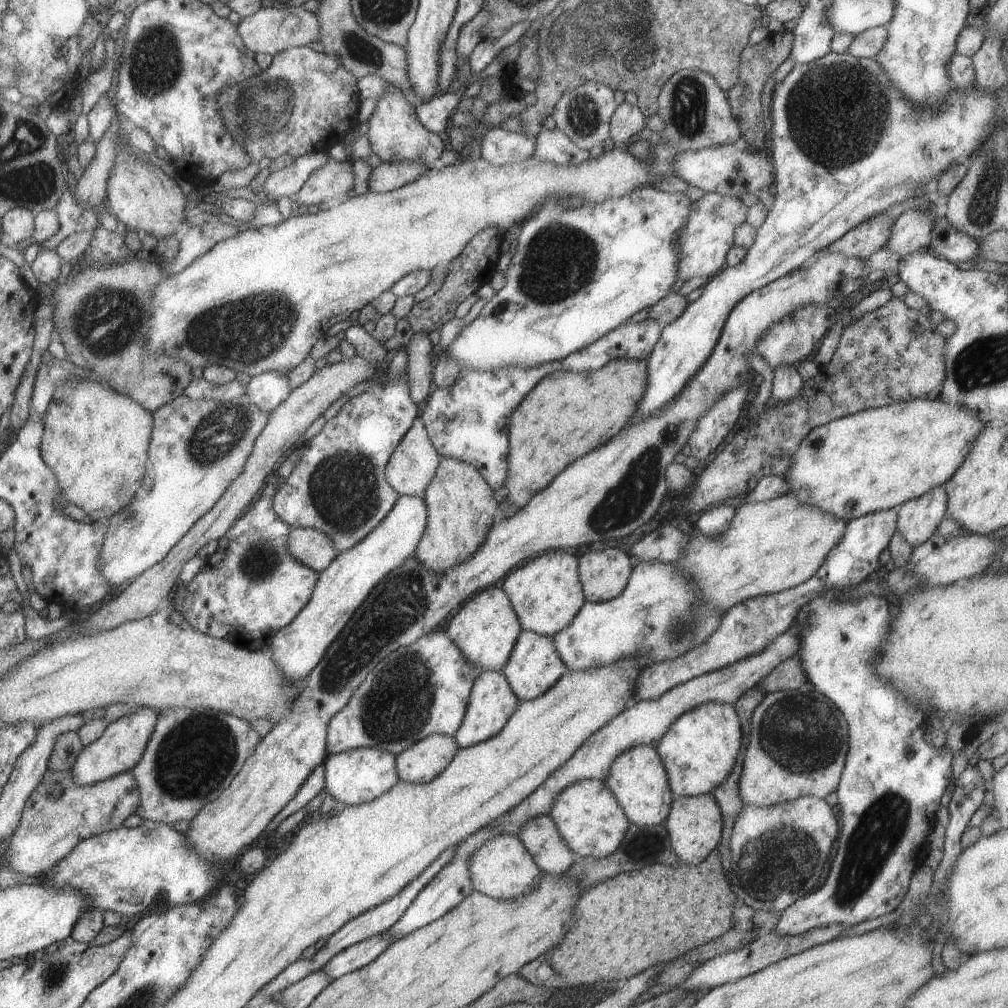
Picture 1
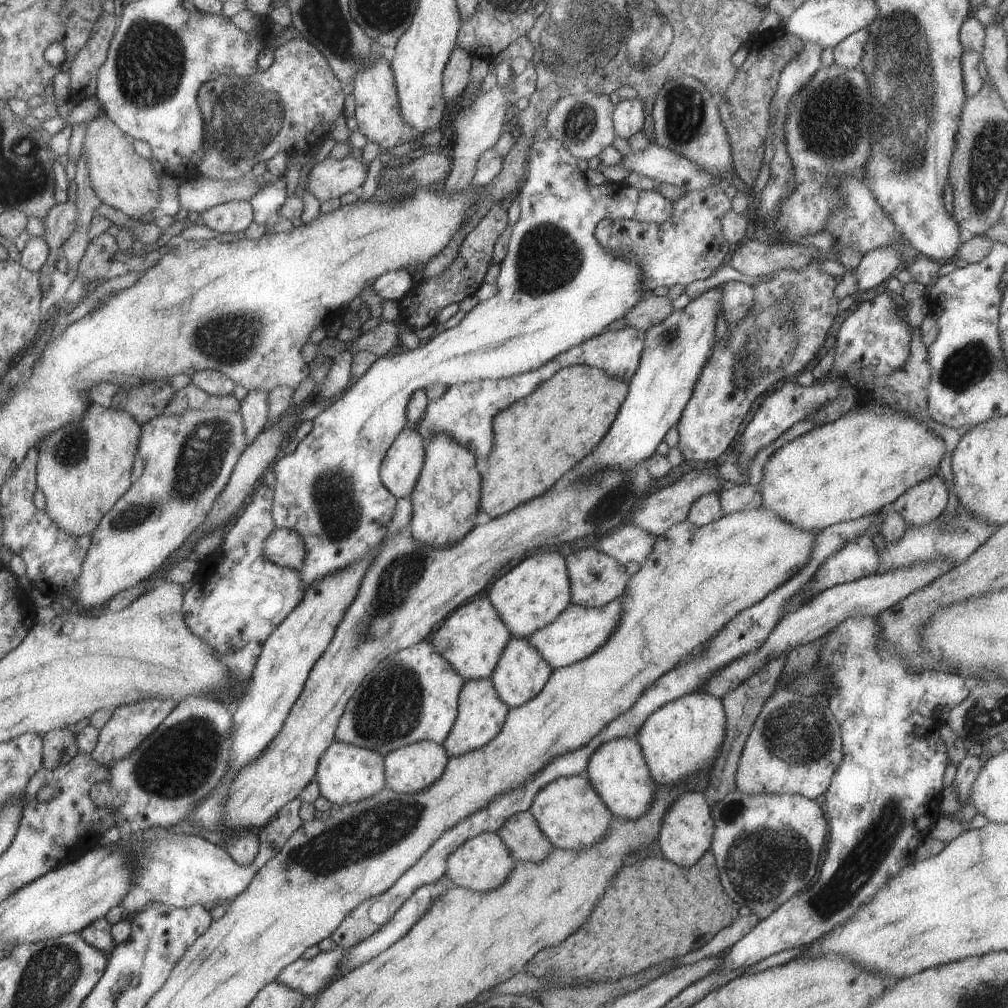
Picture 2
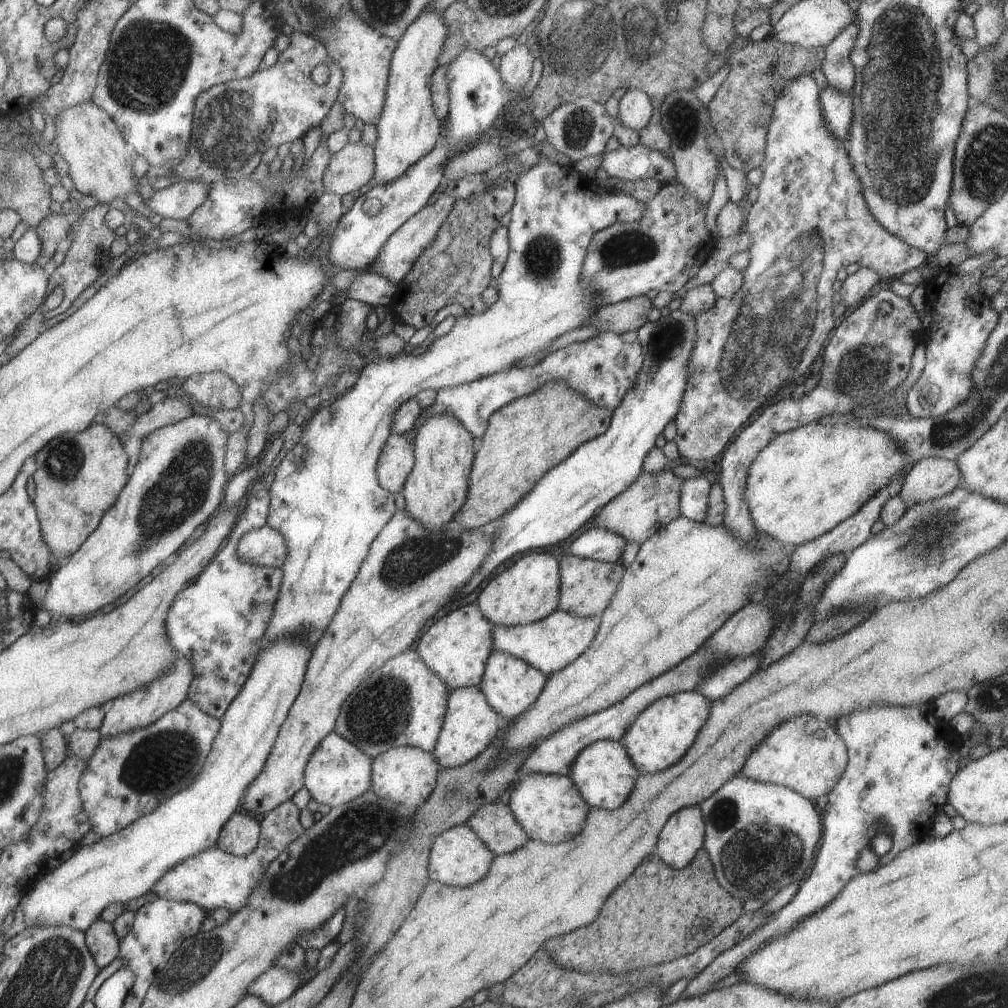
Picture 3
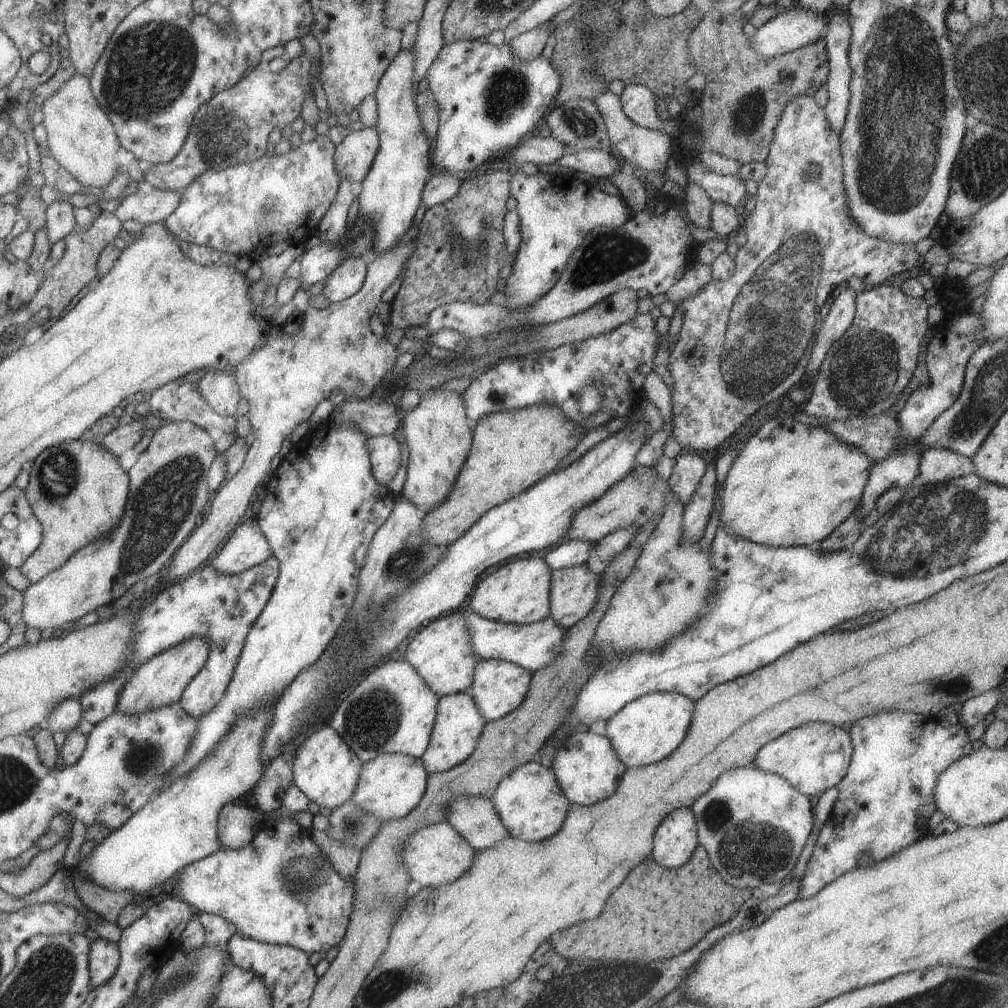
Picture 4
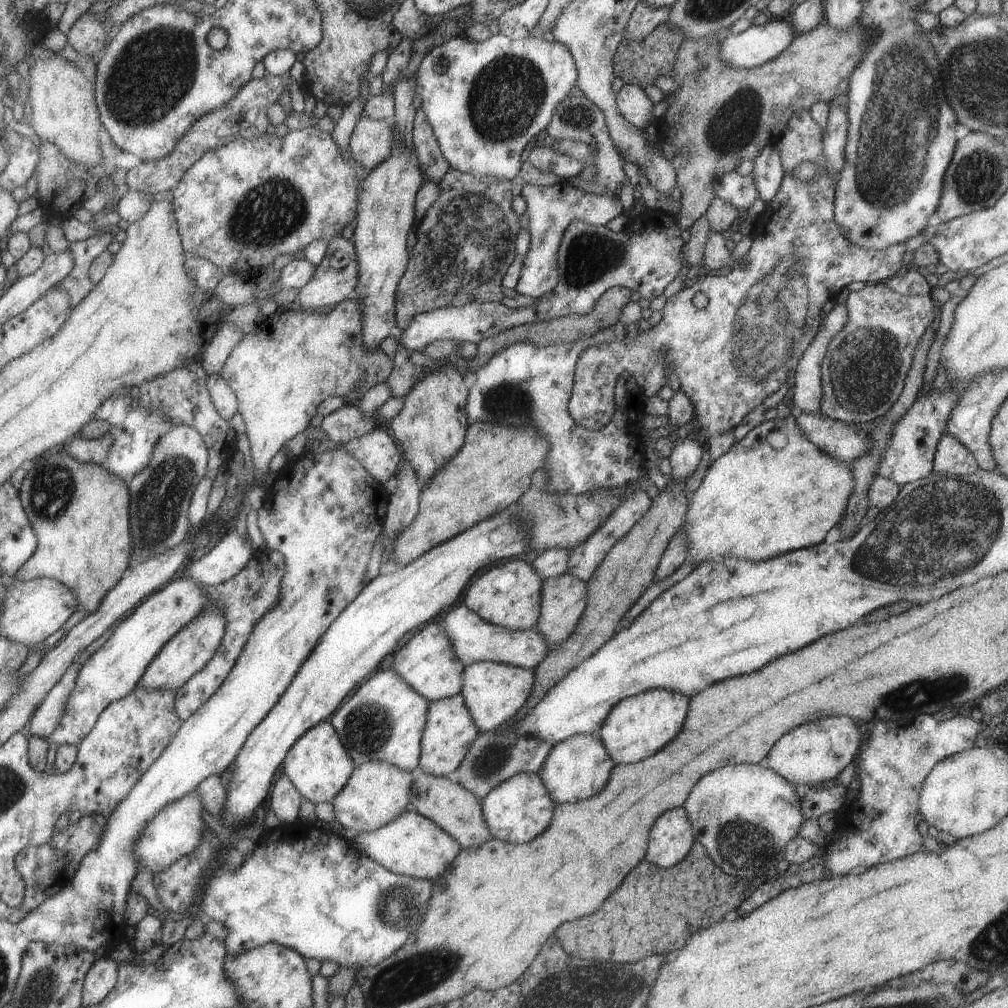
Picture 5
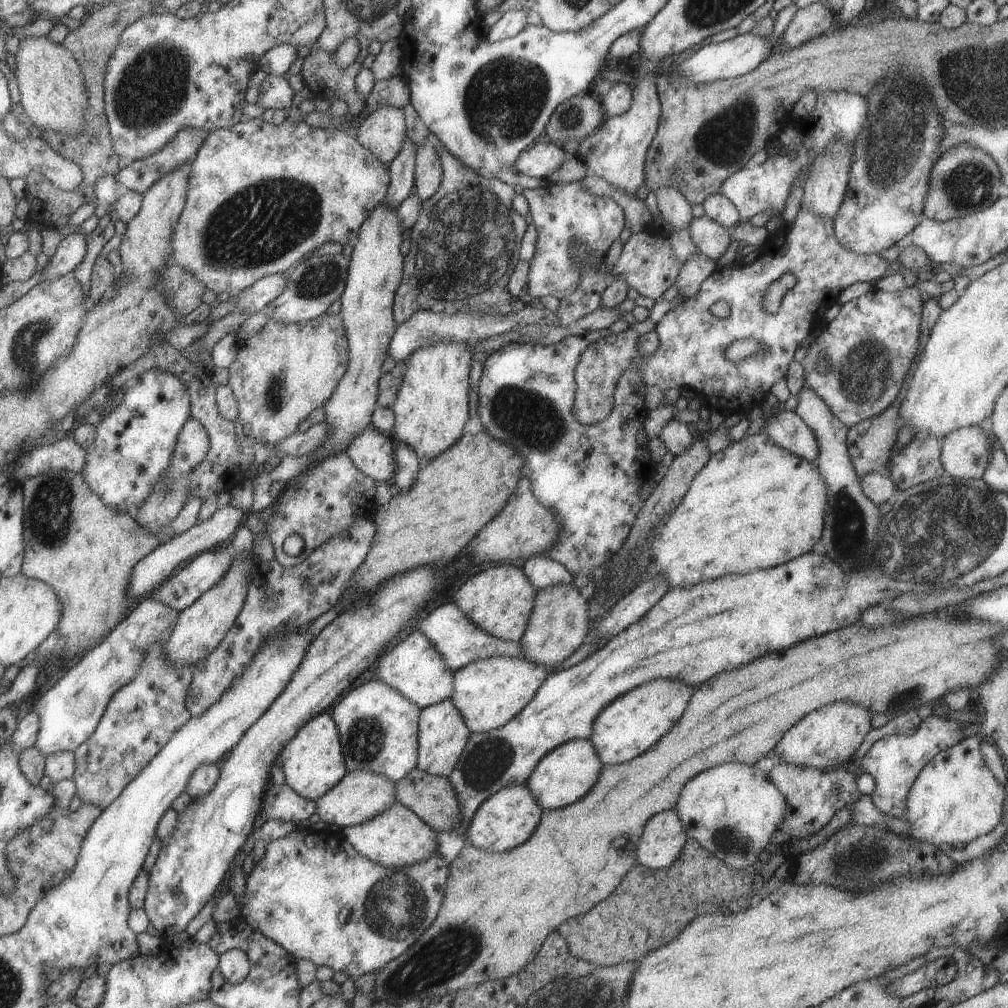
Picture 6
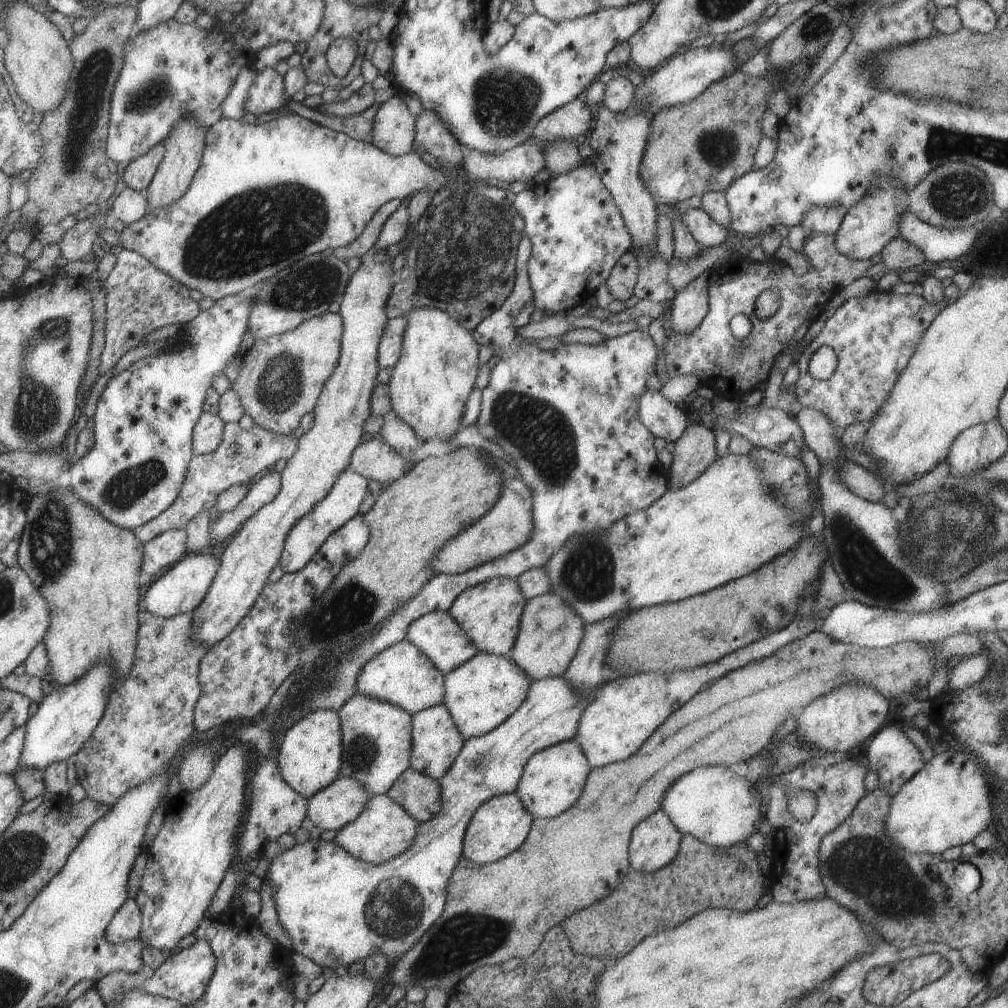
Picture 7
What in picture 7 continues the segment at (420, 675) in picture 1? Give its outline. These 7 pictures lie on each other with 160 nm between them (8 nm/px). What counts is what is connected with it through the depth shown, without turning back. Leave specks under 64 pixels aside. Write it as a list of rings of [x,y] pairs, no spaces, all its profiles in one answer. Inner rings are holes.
[[[355,693],[336,711],[341,724],[339,776],[357,780],[369,796],[386,794],[409,767],[411,715],[397,706]]]

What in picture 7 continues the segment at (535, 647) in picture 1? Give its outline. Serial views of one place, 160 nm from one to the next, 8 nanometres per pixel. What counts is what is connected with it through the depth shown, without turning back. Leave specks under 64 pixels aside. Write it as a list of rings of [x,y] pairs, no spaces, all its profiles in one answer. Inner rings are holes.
[[[478,653],[443,676],[442,704],[449,712],[457,732],[464,739],[477,737],[499,726],[501,722],[504,722],[517,710],[521,702],[525,700],[531,682],[532,680],[527,677],[527,674],[521,668],[518,668],[517,664],[514,664],[508,657]]]

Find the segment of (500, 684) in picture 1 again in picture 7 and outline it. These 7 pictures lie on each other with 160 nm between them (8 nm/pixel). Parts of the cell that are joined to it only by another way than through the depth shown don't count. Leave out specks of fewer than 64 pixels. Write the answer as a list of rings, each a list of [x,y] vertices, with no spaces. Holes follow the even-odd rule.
[[[443,704],[429,707],[411,715],[411,753],[409,767],[417,773],[425,774],[433,780],[439,781],[455,761],[464,738],[457,732],[457,728]]]

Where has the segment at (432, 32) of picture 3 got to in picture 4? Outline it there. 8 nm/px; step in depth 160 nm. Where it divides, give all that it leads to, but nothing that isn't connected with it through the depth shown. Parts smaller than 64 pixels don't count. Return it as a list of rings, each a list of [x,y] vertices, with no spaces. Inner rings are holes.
[[[413,47],[400,49],[385,73],[377,82],[374,96],[377,102],[377,121],[374,127],[379,138],[379,148],[369,172],[359,184],[361,190],[356,199],[359,216],[371,228],[369,257],[393,250],[399,238],[409,230],[412,219],[421,202],[425,182],[430,178],[430,154],[432,144],[421,130],[417,106],[411,86],[413,74]]]

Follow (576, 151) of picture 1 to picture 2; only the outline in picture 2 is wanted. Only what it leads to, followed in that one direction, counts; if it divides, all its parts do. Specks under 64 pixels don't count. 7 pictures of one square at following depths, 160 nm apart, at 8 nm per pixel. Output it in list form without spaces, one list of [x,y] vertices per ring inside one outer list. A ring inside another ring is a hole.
[[[551,137],[543,141],[533,141],[531,143],[528,150],[525,176],[523,184],[519,186],[516,193],[520,214],[517,223],[512,227],[506,255],[500,263],[495,284],[496,293],[487,300],[479,301],[473,309],[465,313],[459,324],[435,334],[431,340],[423,341],[416,349],[408,349],[406,352],[401,352],[401,354],[393,356],[385,355],[377,357],[375,362],[365,371],[365,374],[361,375],[361,378],[352,384],[347,391],[343,392],[339,398],[334,399],[321,414],[312,418],[310,432],[297,444],[293,452],[288,455],[282,454],[273,462],[274,465],[270,471],[275,480],[272,494],[272,519],[276,527],[280,529],[293,529],[302,538],[306,554],[301,568],[298,569],[298,573],[300,574],[304,590],[318,578],[326,574],[336,573],[336,570],[352,565],[352,562],[372,551],[372,548],[377,546],[386,536],[386,530],[390,525],[397,498],[383,486],[379,471],[386,450],[391,446],[397,434],[408,424],[406,421],[407,401],[411,398],[415,390],[425,388],[429,383],[441,383],[447,388],[459,383],[510,377],[539,368],[541,365],[549,362],[549,359],[554,359],[558,354],[569,350],[569,347],[580,345],[595,335],[601,334],[610,322],[624,317],[627,311],[647,294],[642,289],[642,270],[640,266],[635,261],[629,261],[629,258],[626,260],[625,257],[614,257],[613,254],[609,254],[609,250],[603,250],[597,244],[597,240],[595,240],[594,230],[597,223],[607,216],[615,219],[631,219],[643,223],[661,224],[673,212],[672,201],[659,191],[634,189],[619,182],[615,184],[605,182],[603,185],[585,184],[583,172],[580,172],[577,168],[577,159],[565,150],[562,142]]]

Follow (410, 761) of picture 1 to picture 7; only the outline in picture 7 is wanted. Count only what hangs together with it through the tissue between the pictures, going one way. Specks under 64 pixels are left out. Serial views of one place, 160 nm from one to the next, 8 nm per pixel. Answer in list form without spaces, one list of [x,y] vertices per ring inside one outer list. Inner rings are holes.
[[[339,776],[305,800],[306,817],[321,831],[337,831],[357,818],[369,798],[357,780]]]

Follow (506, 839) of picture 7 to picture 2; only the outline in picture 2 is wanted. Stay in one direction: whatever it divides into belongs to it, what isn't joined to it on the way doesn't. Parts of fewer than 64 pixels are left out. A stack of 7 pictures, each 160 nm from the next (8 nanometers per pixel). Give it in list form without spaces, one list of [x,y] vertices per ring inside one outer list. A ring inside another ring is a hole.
[[[583,773],[556,778],[541,787],[534,796],[529,812],[554,847],[570,851],[580,851],[605,838],[611,818],[614,816],[602,803]]]

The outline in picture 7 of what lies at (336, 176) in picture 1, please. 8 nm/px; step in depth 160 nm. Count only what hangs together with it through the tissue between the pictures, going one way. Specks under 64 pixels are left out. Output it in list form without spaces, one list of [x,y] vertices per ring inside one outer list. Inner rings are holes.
[[[393,95],[378,106],[371,124],[373,144],[391,156],[403,155],[413,149],[414,117],[403,100]]]

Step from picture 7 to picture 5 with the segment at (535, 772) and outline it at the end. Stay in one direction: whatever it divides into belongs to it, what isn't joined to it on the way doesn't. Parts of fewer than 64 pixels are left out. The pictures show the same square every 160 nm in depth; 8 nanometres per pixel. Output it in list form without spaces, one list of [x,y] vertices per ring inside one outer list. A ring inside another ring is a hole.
[[[575,734],[553,746],[538,773],[541,784],[545,786],[552,802],[577,802],[597,794],[613,768],[611,758],[607,756],[596,734]]]

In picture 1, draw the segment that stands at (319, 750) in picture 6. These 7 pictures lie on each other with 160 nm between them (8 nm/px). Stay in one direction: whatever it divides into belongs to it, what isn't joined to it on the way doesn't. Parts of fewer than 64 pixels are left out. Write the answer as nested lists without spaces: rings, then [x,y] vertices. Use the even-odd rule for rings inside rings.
[[[373,747],[347,749],[327,755],[323,766],[326,792],[346,805],[360,805],[372,801],[399,781],[395,755]]]

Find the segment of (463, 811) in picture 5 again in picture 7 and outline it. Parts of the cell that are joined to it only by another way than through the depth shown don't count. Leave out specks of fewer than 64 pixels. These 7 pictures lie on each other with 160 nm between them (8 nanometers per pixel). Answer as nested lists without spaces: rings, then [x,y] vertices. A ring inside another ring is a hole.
[[[410,767],[393,782],[386,796],[418,824],[427,822],[439,811],[439,782]]]

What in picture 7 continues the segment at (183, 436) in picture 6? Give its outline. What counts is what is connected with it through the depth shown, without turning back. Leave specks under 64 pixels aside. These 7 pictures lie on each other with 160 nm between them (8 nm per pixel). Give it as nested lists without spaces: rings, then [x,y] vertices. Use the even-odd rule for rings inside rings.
[[[203,411],[193,426],[193,455],[205,455],[213,452],[221,441],[223,426],[223,420],[217,414]]]

